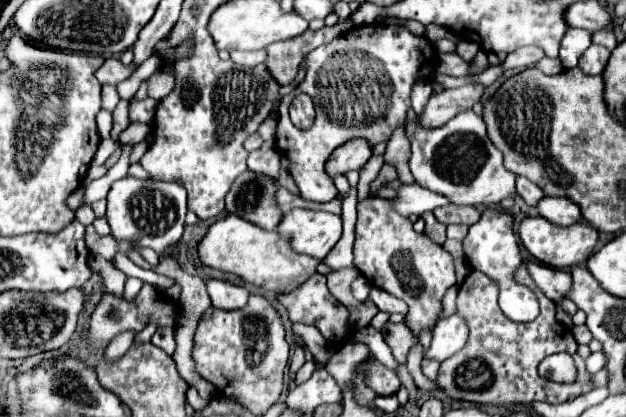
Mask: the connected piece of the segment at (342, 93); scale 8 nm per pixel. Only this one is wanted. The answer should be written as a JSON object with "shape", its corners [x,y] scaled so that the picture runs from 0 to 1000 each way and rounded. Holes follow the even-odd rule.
{"shape":[[[569,60],[553,84],[537,89],[530,103],[514,108],[489,132],[492,170],[486,194],[476,204],[476,218],[492,223],[502,237],[505,252],[505,290],[495,309],[473,309],[463,295],[460,257],[444,261],[444,357],[466,386],[463,420],[470,424],[470,439],[479,458],[482,477],[495,482],[527,482],[540,468],[527,420],[521,415],[521,386],[530,372],[537,353],[553,343],[565,329],[585,329],[594,348],[607,338],[620,338],[626,314],[649,290],[649,266],[655,261],[655,213],[658,204],[674,189],[674,151],[684,156],[684,175],[690,175],[690,141],[693,141],[693,113],[677,94],[658,84],[645,65],[633,60]],[[511,161],[514,161],[514,242],[511,242]]]}

